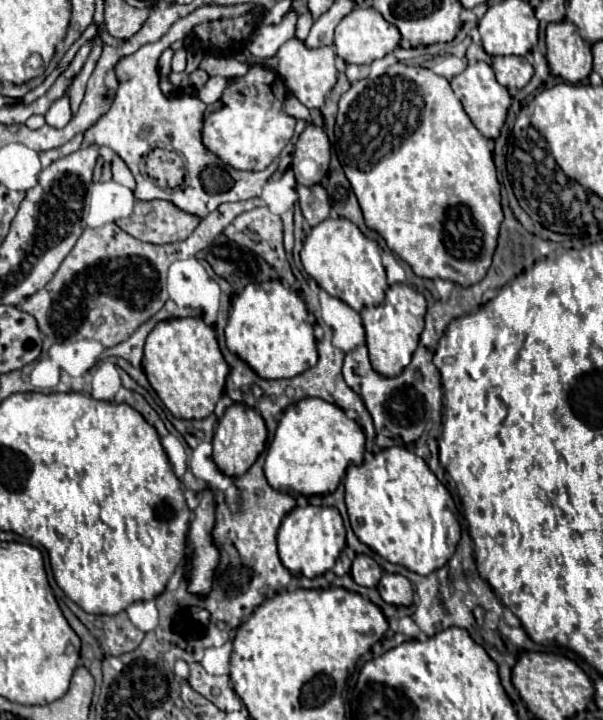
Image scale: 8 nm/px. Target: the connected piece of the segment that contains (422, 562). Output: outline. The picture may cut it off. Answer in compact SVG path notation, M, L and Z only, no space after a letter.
M402 446L386 448L378 454L366 452L364 464L347 469L344 488L354 534L384 560L428 576L454 554L461 538L454 501L414 452Z

